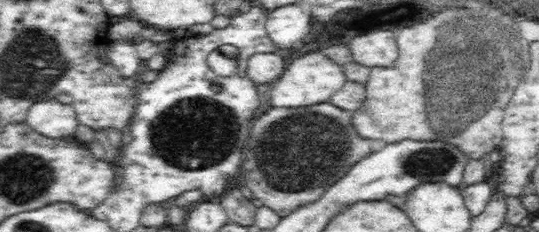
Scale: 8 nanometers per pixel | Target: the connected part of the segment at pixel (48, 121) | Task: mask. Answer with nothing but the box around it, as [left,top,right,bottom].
[25,101,78,138]

